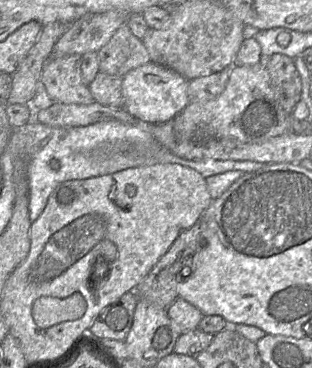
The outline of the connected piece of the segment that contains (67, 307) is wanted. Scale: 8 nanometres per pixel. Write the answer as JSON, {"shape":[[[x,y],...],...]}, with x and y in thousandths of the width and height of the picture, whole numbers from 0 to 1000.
{"shape":[[[253,796],[215,810],[135,804],[103,832],[103,861],[131,891],[256,864],[276,842],[276,818]]]}

